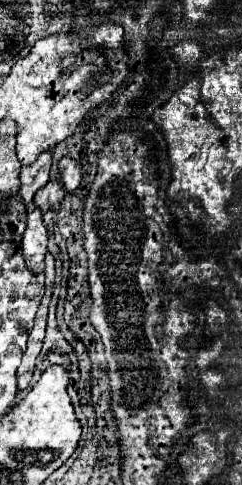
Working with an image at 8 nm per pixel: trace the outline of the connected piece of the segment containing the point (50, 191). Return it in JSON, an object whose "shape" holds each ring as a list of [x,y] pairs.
{"shape":[[[48,182],[42,190],[36,192],[34,204],[36,204],[42,212],[48,212],[48,210],[54,208],[56,204],[60,204],[64,196],[66,196],[66,192],[64,192],[64,188],[62,188],[60,182]]]}

